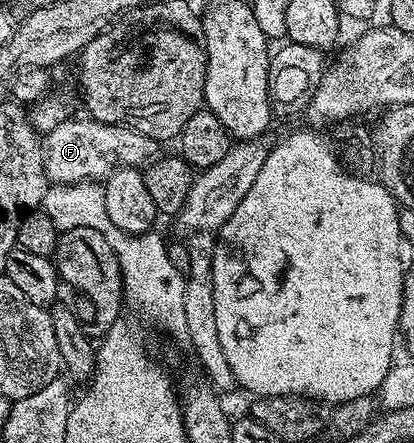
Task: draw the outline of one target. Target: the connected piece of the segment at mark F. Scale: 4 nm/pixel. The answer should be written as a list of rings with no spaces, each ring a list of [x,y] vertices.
[[[89,118],[78,119],[60,122],[51,132],[45,133],[42,140],[42,161],[46,179],[51,185],[82,181],[102,182],[119,166],[138,166],[159,155],[159,141],[146,138],[142,145],[138,145],[140,133],[134,128],[127,128],[124,124],[105,124]]]

